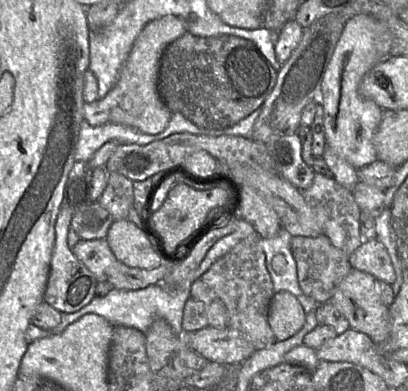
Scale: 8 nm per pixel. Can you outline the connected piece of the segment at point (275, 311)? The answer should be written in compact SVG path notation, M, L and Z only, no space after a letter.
M288 291L275 292L269 306L268 322L277 340L285 340L304 326L306 313L298 299Z

